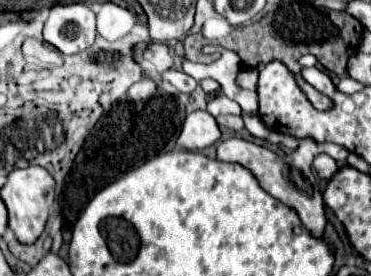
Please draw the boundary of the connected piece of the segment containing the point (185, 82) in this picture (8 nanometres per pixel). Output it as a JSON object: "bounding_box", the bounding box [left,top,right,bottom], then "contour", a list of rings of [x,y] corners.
{"bounding_box":[162,69,198,95],"contour":[[[168,69],[168,71],[164,71],[164,73],[162,73],[162,81],[172,83],[180,93],[188,93],[188,95],[198,87],[198,83],[196,83],[192,77],[188,77],[186,73],[176,71],[176,69]]]}

